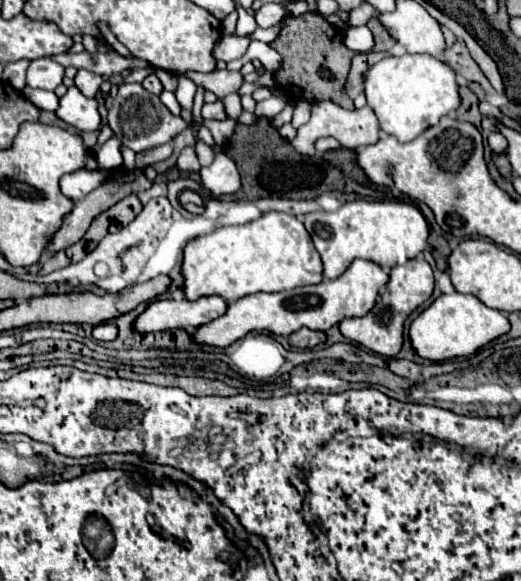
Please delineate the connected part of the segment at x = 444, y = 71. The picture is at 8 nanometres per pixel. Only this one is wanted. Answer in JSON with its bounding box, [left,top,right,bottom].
[365,54,461,142]

